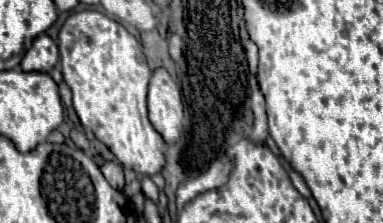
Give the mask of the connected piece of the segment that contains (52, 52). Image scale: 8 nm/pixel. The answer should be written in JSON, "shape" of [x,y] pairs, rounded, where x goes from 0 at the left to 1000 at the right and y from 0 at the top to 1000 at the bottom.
{"shape":[[[107,148],[86,184],[81,220],[65,238],[65,256],[55,274],[55,309],[60,318],[117,318],[117,327],[128,327],[149,274],[154,274],[149,193],[123,148]]]}

